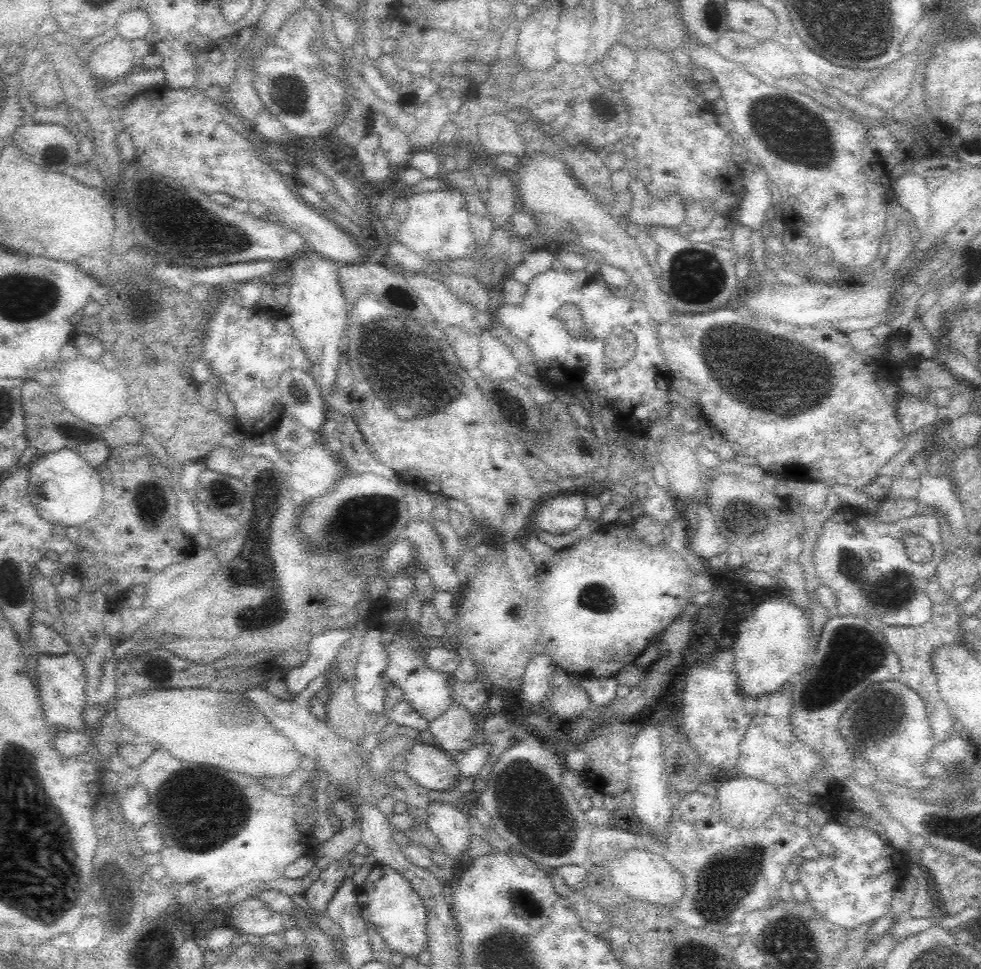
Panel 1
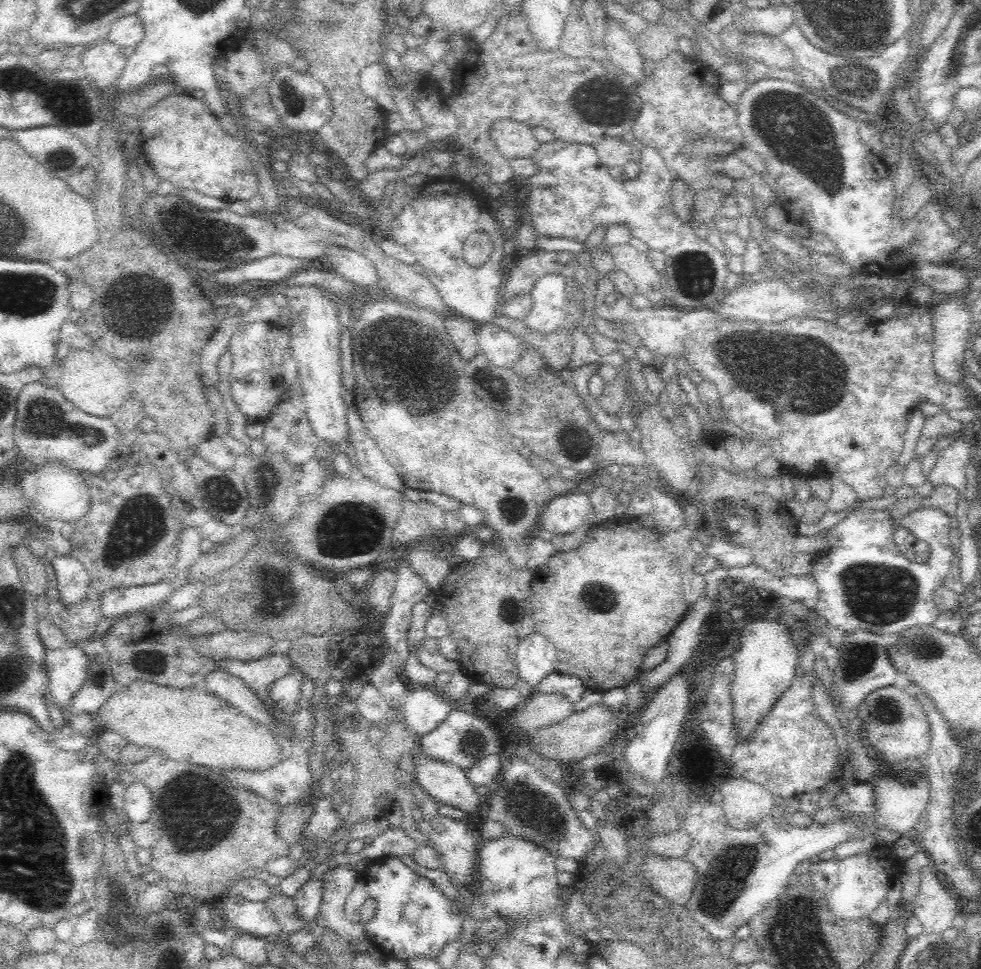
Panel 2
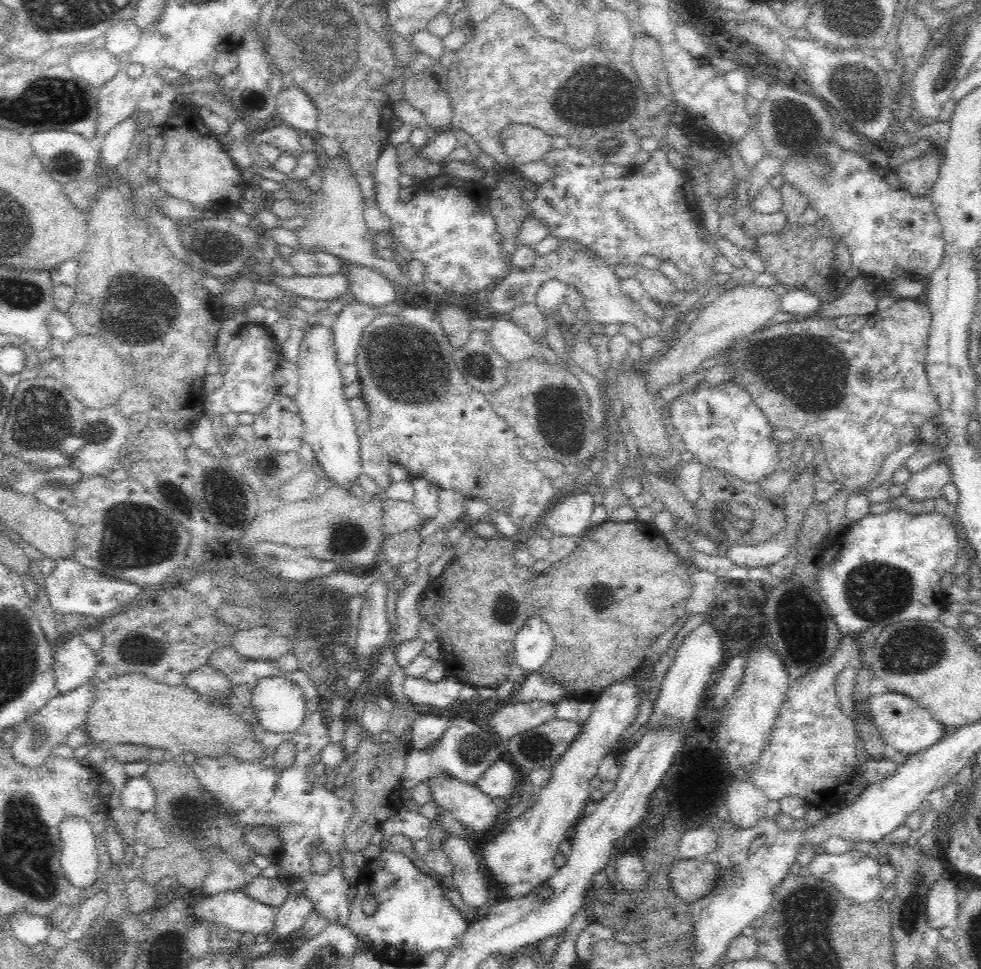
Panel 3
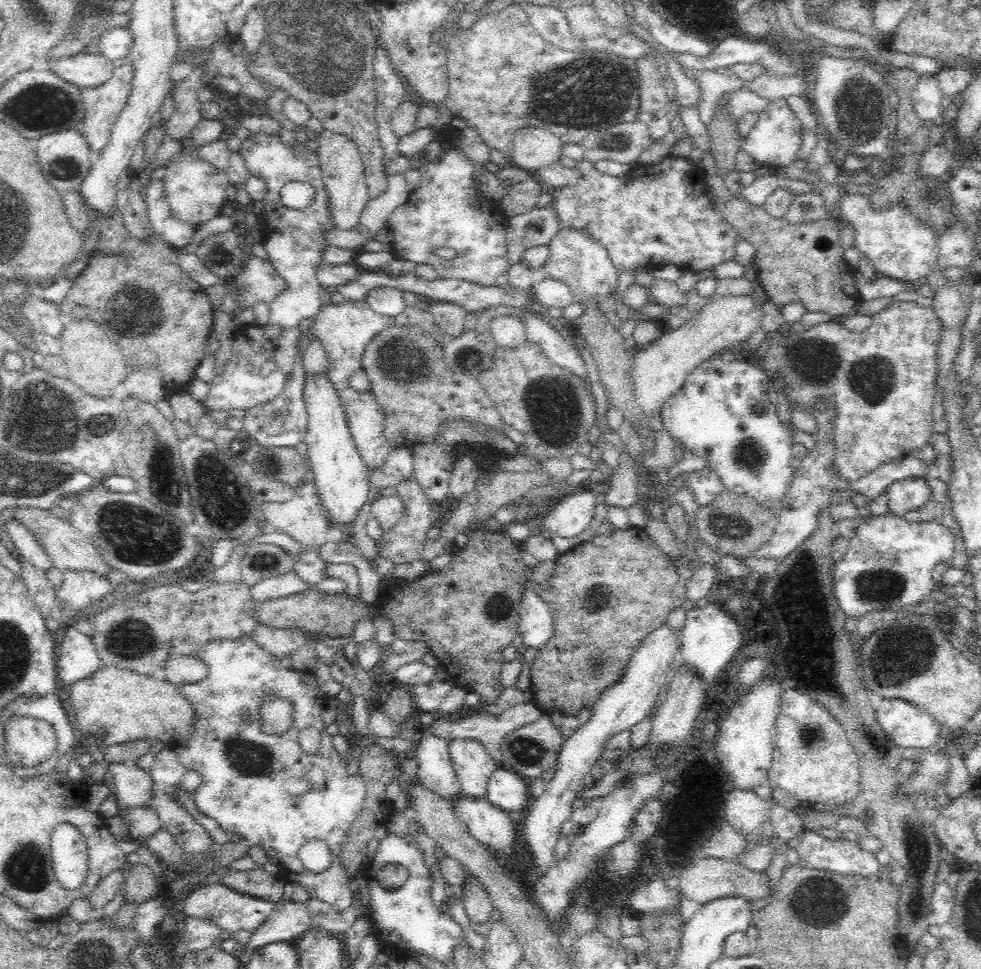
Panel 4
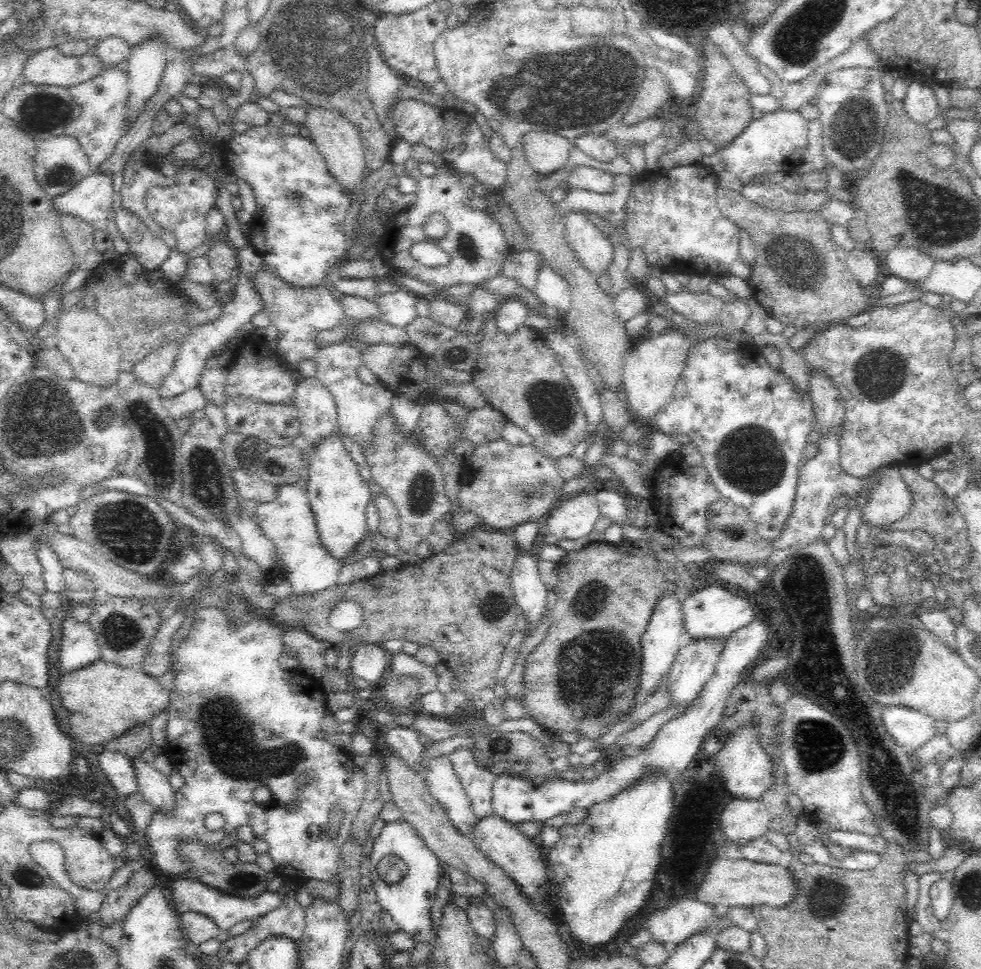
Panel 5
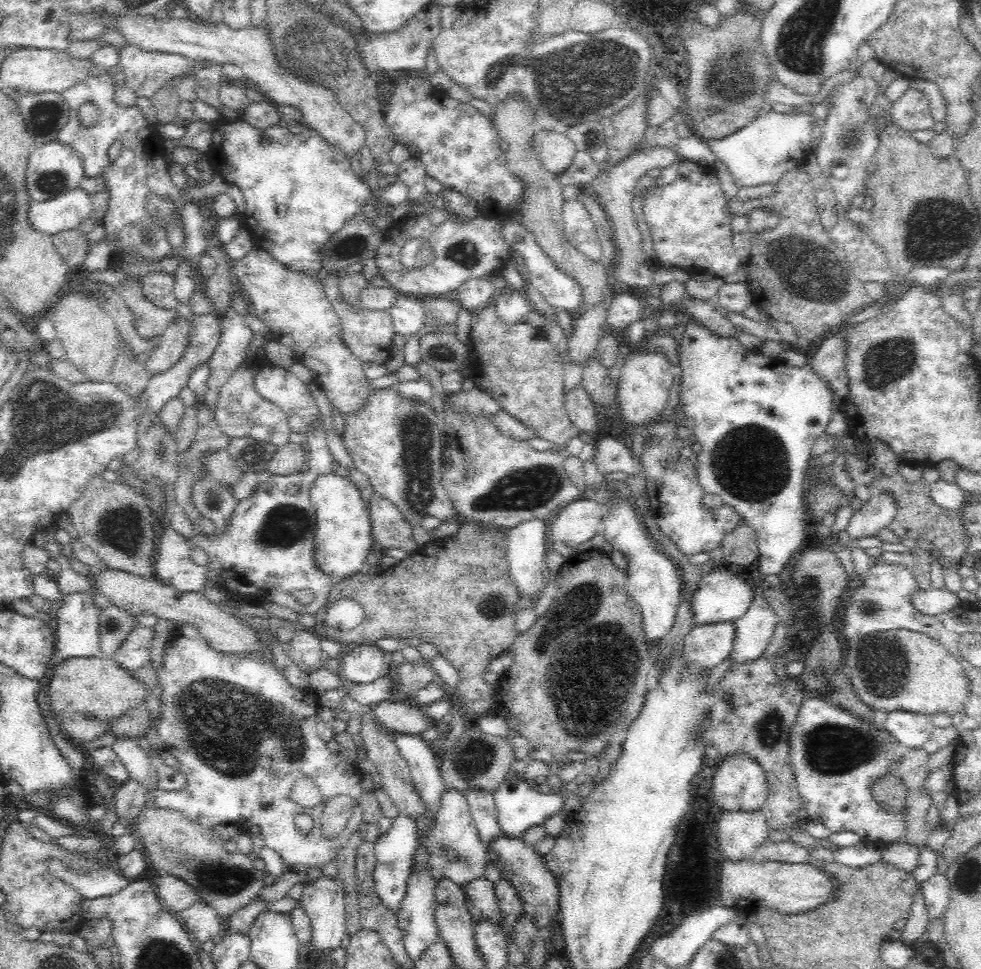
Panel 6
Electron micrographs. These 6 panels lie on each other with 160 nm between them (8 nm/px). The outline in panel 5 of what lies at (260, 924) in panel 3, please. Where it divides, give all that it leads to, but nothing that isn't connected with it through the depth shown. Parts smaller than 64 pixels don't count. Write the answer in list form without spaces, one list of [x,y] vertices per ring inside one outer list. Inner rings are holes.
[[[188,877],[172,878],[170,882],[164,882],[163,885],[166,887],[174,910],[178,912],[178,914],[186,912],[202,914],[210,918],[220,930],[229,931],[236,924],[245,921],[252,921],[255,923],[262,918],[262,916],[272,913],[280,904],[283,904],[283,898],[282,895],[280,895],[280,891],[266,891],[254,898],[238,898],[236,896],[224,894],[217,890],[217,888]]]

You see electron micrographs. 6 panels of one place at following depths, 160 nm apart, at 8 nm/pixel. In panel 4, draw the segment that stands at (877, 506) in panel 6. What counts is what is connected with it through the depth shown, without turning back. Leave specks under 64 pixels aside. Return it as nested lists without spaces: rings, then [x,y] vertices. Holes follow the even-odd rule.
[[[910,478],[892,483],[888,488],[890,513],[904,517],[910,510],[924,506],[932,498],[926,478]]]

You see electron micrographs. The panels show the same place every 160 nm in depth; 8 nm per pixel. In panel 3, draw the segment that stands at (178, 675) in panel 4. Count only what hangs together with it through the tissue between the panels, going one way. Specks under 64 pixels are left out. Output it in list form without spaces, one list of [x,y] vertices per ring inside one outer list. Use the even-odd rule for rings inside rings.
[[[210,664],[191,672],[186,677],[185,686],[222,704],[231,695],[231,682],[228,677]]]

